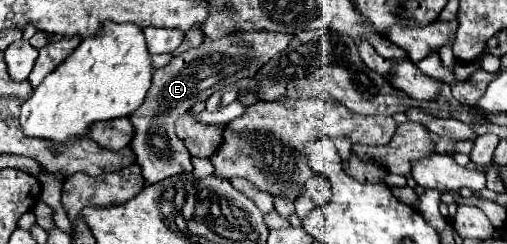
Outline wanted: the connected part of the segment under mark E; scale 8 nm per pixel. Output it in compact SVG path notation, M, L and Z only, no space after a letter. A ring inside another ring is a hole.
M239 30L223 40L205 38L205 42L199 48L175 56L165 68L155 70L153 84L147 90L143 104L129 116L131 124L135 126L135 136L131 146L133 152L137 154L137 164L143 170L145 182L155 184L175 174L193 172L191 154L185 148L185 144L175 136L175 120L181 114L185 114L195 102L207 100L213 92L231 86L239 78L253 76L273 56L283 52L291 40L293 34L267 32L267 30L251 30L251 32ZM239 40L243 44L239 44Z

